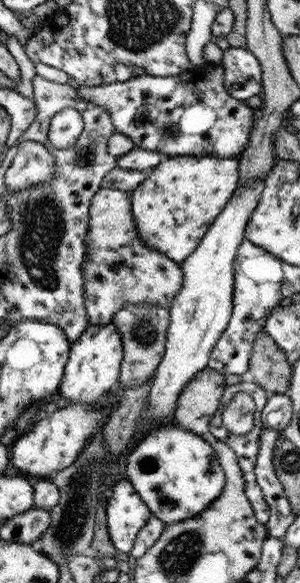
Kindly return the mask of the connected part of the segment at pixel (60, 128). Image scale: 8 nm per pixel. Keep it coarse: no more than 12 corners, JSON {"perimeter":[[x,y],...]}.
{"perimeter":[[70,109],[52,119],[50,144],[71,151],[82,131],[82,116]]}

